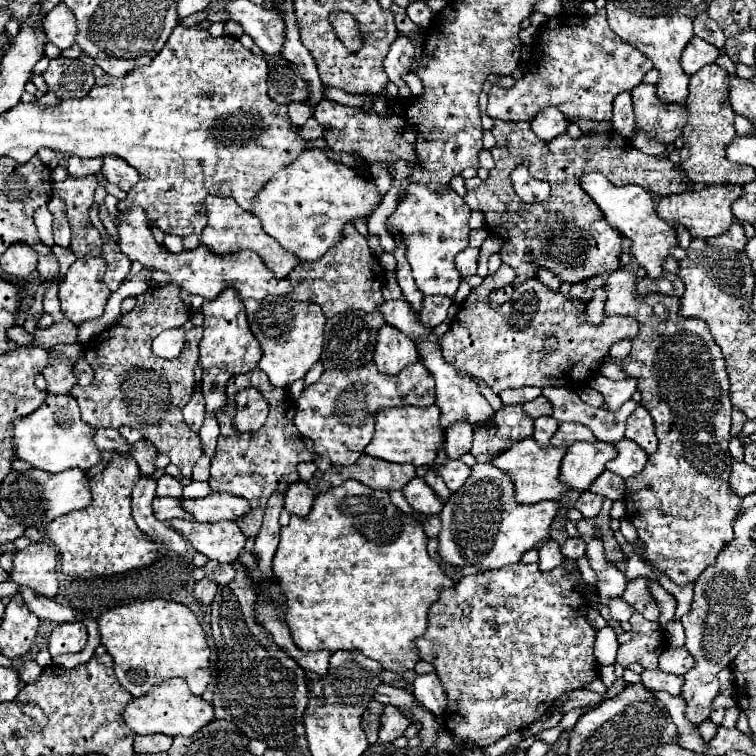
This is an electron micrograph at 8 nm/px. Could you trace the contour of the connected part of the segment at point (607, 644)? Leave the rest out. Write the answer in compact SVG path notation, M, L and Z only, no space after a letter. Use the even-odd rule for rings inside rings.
M602 628L596 632L596 644L594 644L594 656L600 666L616 664L616 632L612 628Z

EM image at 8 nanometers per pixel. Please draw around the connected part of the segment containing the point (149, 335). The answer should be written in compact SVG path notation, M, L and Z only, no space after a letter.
M166 284L160 288L150 288L144 294L136 298L136 306L124 314L112 328L104 330L100 336L96 336L90 346L86 348L86 358L90 366L94 368L94 382L86 388L74 386L72 396L78 400L82 418L94 426L94 428L120 428L120 426L130 426L138 428L146 440L150 440L160 454L166 454L172 464L176 464L182 470L184 478L190 478L190 472L196 464L196 460L204 454L200 436L194 434L190 428L186 428L182 420L182 408L188 404L188 400L194 394L194 368L198 362L198 343L203 336L204 329L202 326L193 327L185 336L186 343L184 350L180 352L178 358L174 360L164 360L158 358L152 352L152 340L168 328L180 328L190 316L188 306L180 300L176 284Z

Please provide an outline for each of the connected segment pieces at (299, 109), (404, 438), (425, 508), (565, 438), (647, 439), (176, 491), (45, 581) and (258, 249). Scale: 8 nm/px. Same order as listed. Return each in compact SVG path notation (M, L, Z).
M292 102L288 104L288 116L290 116L290 122L292 126L300 128L308 118L312 118L312 106L306 104L306 102Z
M396 406L388 410L380 410L376 416L376 432L364 450L364 454L388 460L402 462L412 466L430 466L440 448L440 440L444 440L444 432L440 428L440 408L438 406Z
M414 478L412 482L408 482L402 492L408 504L420 514L438 516L440 508L444 508L444 502L436 496L436 492L432 492L432 488L422 478Z
M564 422L558 426L556 434L552 436L552 446L570 446L574 442L596 442L596 436L592 436L592 430L584 428L576 422Z
M638 406L632 416L626 420L626 438L634 440L648 456L656 452L658 438L654 434L654 422L646 408Z
M164 474L162 478L158 478L158 488L156 488L158 496L172 496L172 498L182 498L182 484L170 476Z
M30 544L28 548L14 554L14 568L10 578L34 590L36 596L56 598L58 594L58 574L56 574L56 550L52 544Z
M206 196L204 200L204 212L208 216L208 224L206 228L202 230L202 236L200 236L200 244L210 248L214 254L228 254L228 252L240 252L240 250L252 250L256 252L266 268L270 268L278 278L284 278L288 276L294 266L300 262L296 256L292 256L288 250L284 250L272 236L268 236L262 226L260 226L260 220L242 210L232 198L220 198L220 196Z

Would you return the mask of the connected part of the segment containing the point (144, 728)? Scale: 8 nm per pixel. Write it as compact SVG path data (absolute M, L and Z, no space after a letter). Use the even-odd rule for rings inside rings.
M170 678L170 680L164 680L162 684L154 686L148 694L130 700L122 714L122 720L138 736L156 734L156 732L166 734L166 736L178 736L178 734L192 736L202 726L206 726L208 722L214 720L214 708L212 708L212 704L194 696L182 678Z

